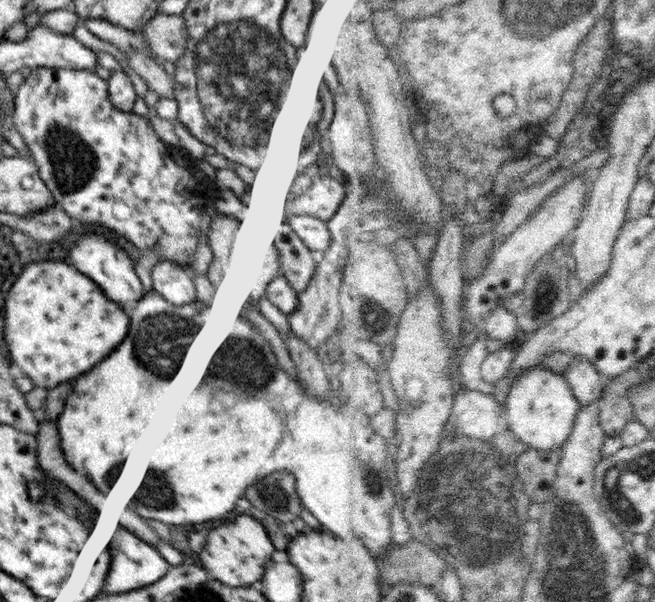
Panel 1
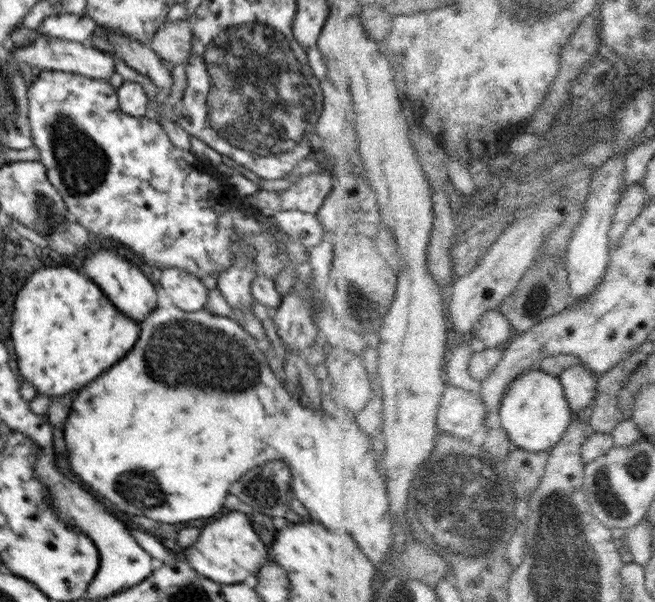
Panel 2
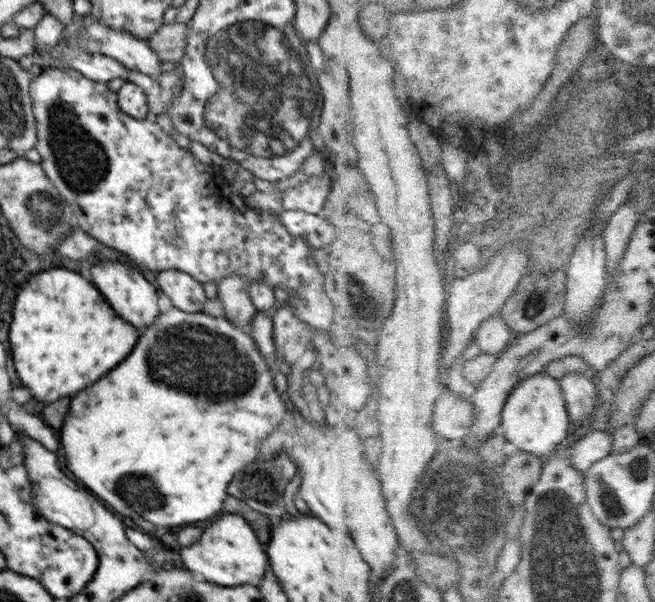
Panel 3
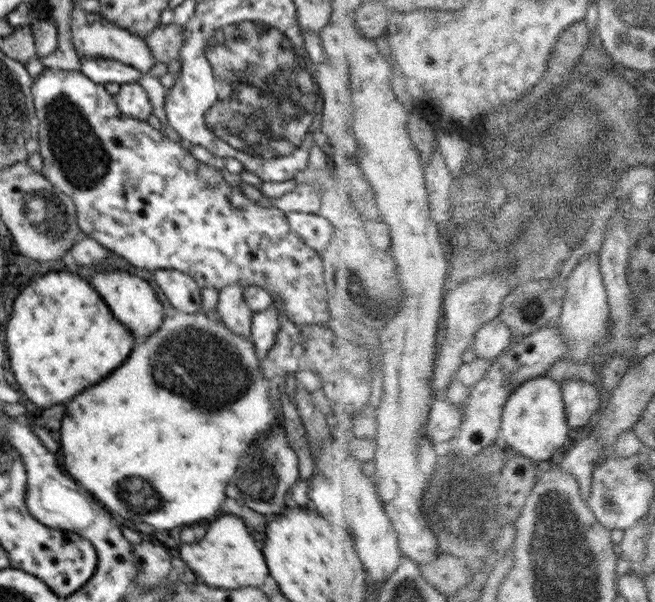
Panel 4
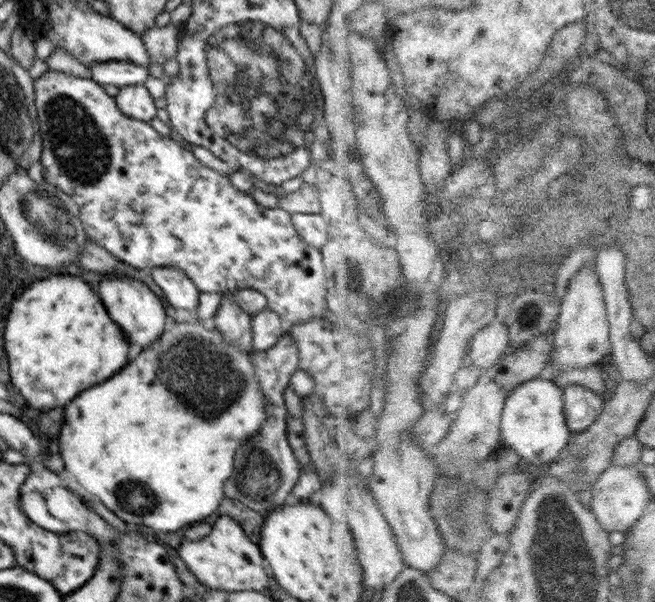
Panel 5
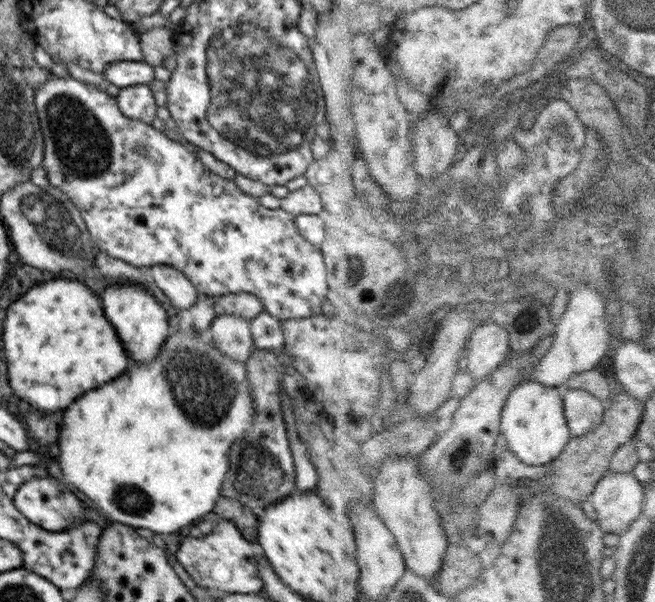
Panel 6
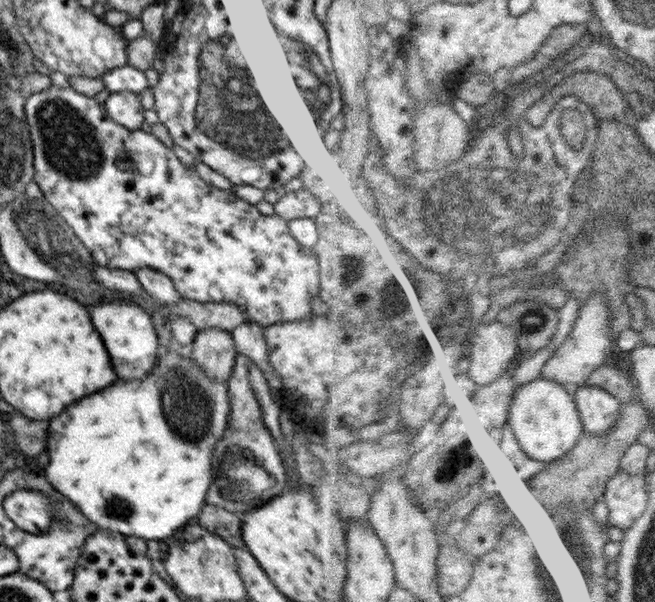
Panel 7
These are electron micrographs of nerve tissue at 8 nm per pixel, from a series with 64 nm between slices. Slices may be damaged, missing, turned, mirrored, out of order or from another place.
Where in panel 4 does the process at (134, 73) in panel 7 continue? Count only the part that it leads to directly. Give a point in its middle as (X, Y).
(105, 72)

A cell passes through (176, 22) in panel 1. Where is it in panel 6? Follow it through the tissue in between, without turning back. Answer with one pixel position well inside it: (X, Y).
(157, 44)

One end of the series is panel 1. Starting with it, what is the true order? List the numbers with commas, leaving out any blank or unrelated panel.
1, 2, 3, 4, 5, 6, 7

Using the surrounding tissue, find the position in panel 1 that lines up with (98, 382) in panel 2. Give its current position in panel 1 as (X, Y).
(89, 378)

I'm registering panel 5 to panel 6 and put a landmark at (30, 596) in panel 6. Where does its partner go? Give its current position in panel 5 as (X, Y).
(30, 596)

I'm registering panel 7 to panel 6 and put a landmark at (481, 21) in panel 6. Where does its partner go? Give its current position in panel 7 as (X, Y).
(491, 15)

